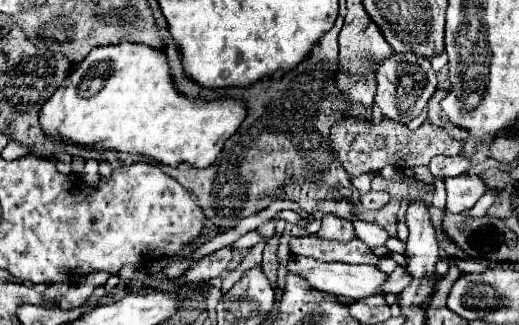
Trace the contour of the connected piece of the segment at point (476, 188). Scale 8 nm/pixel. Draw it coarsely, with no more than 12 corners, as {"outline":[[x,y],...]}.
{"outline":[[481,176],[445,178],[447,212],[465,212],[489,190]]}

